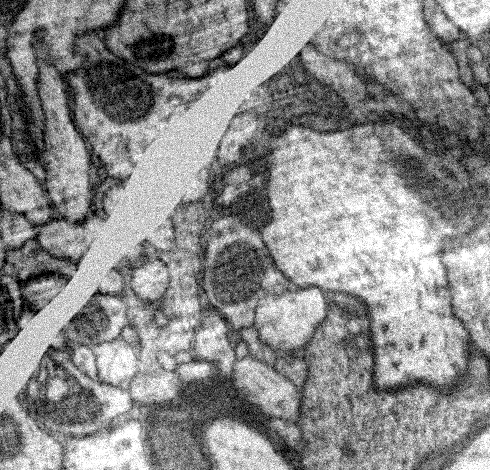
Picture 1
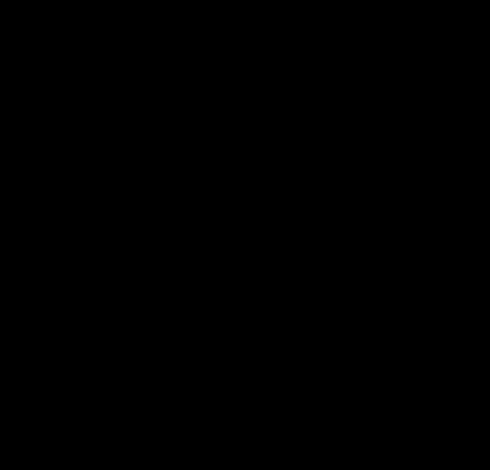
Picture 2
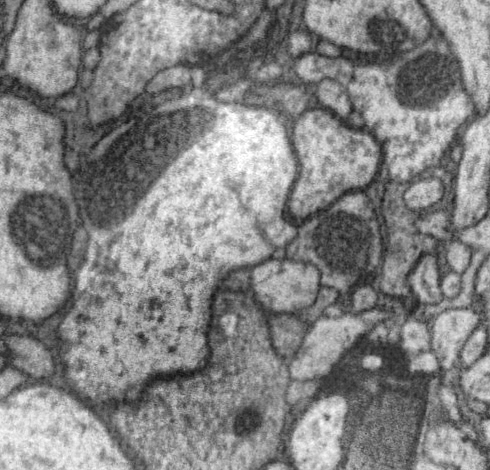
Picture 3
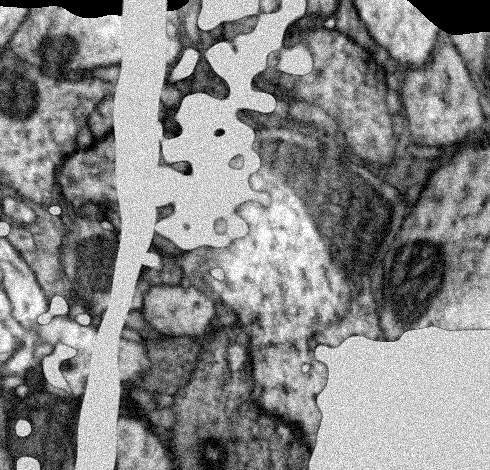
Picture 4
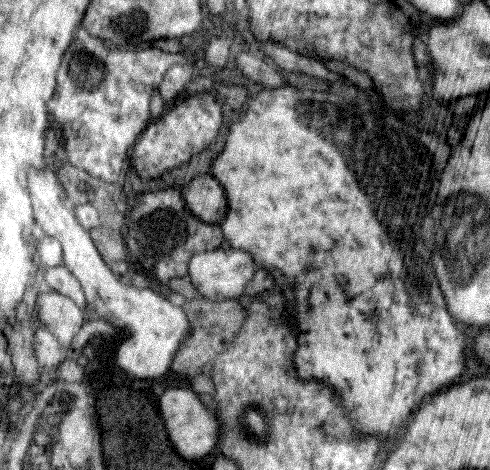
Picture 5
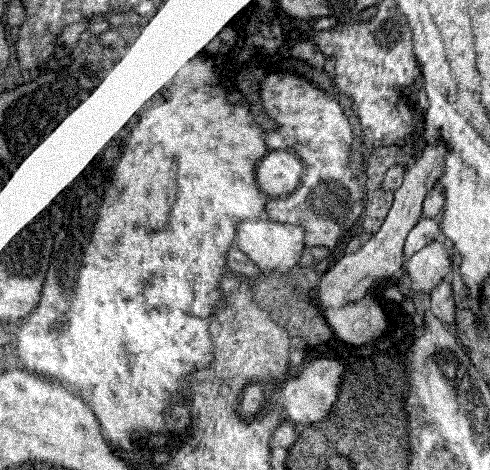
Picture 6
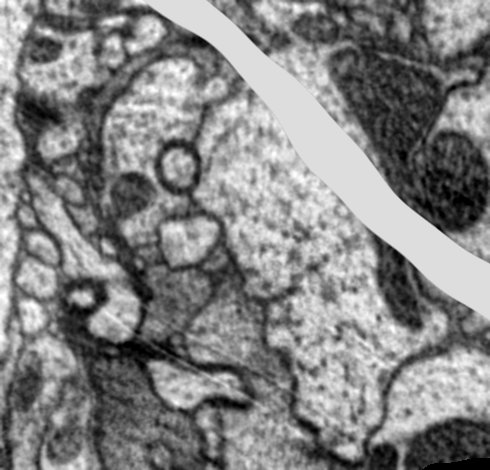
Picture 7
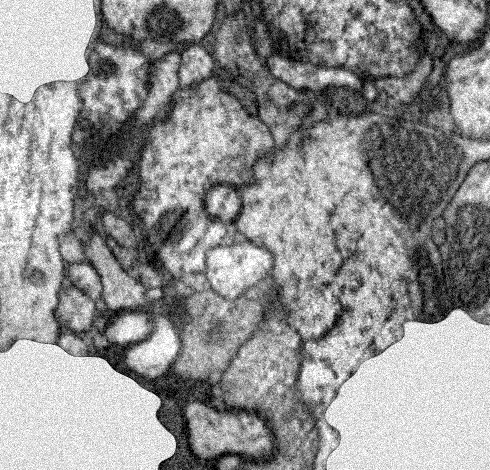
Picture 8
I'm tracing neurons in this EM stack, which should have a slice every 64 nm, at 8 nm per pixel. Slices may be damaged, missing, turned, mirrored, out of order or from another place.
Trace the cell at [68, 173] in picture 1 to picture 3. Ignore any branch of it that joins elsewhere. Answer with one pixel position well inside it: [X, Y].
[471, 194]

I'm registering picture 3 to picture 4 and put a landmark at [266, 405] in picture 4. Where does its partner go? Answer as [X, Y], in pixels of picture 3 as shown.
[195, 370]

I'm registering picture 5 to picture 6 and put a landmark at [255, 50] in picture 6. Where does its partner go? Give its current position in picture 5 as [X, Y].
[225, 67]

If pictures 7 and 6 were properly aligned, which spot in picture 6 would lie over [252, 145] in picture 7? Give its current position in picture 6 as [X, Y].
[190, 147]

